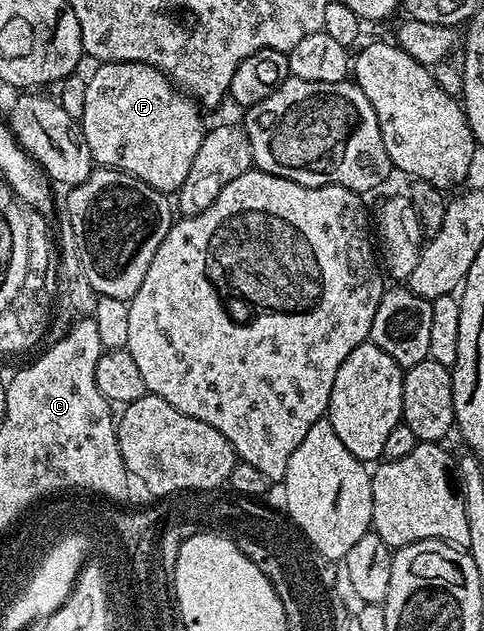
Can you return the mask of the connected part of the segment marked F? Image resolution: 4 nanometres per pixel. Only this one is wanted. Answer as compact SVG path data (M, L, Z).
M98 63L95 66L94 76L91 74L86 81L84 89L84 113L80 120L81 138L88 145L90 156L94 158L95 164L104 167L114 167L118 171L127 171L138 179L142 179L148 185L163 193L177 192L184 185L184 177L188 177L188 169L192 169L192 161L196 161L196 153L200 153L202 139L206 135L207 128L202 127L202 115L199 104L195 103L185 91L177 88L171 83L170 78L160 69L156 69L147 63Z

